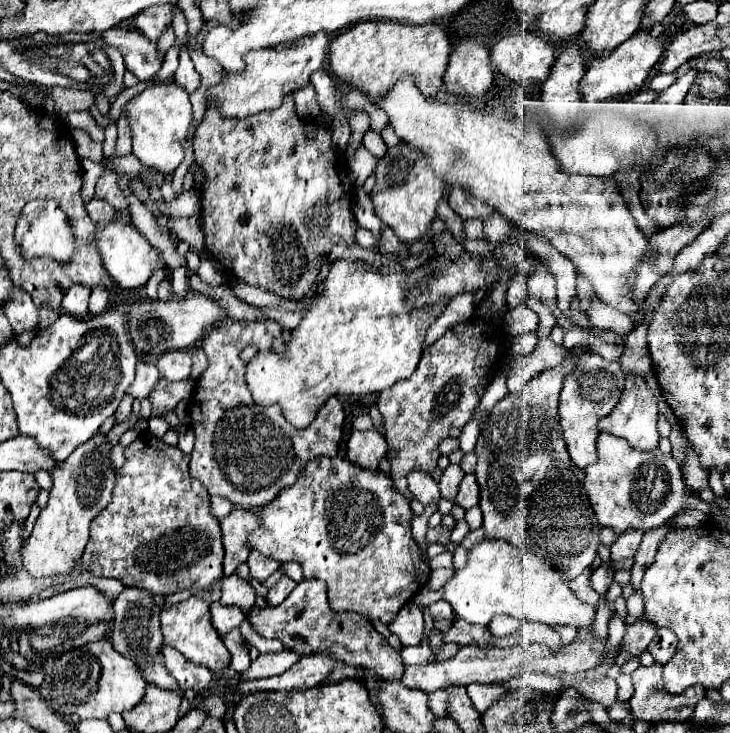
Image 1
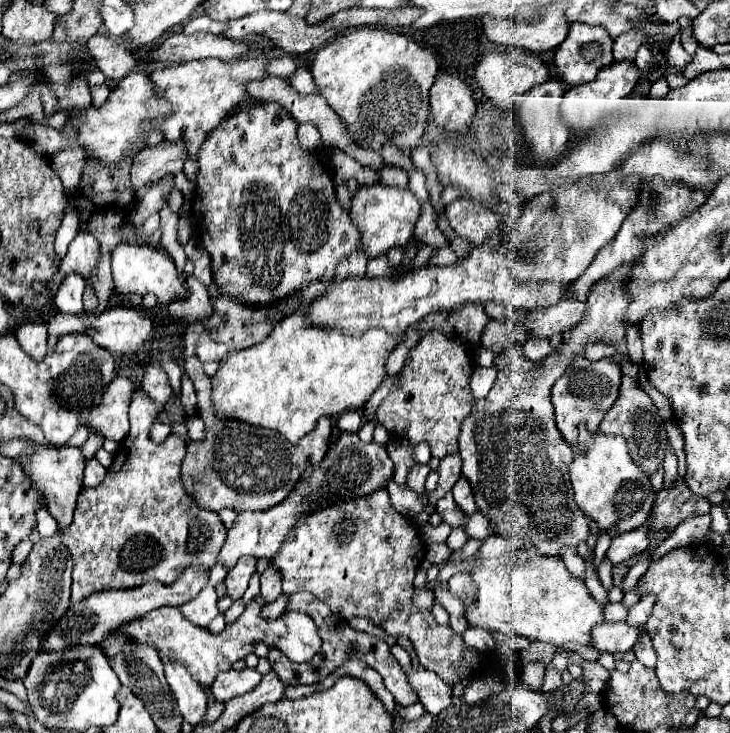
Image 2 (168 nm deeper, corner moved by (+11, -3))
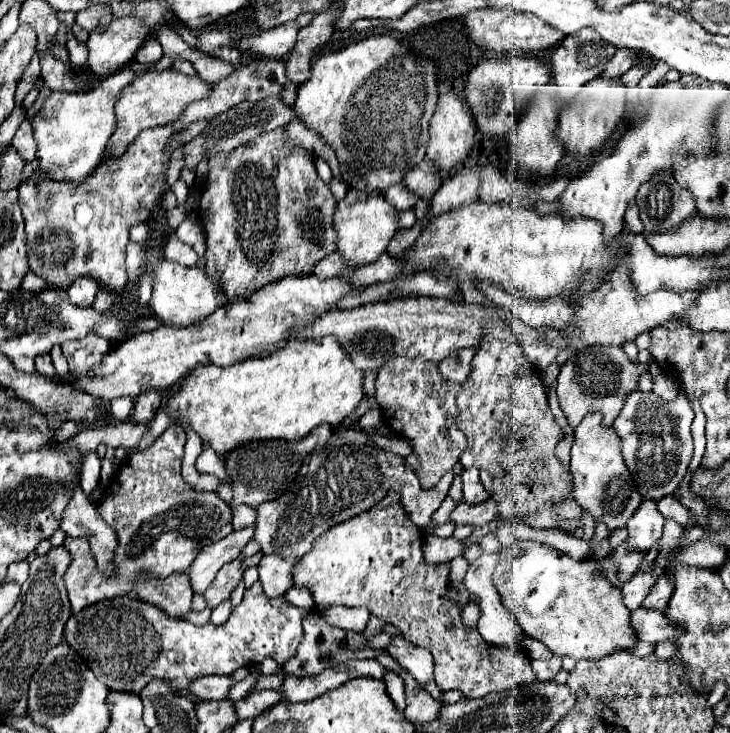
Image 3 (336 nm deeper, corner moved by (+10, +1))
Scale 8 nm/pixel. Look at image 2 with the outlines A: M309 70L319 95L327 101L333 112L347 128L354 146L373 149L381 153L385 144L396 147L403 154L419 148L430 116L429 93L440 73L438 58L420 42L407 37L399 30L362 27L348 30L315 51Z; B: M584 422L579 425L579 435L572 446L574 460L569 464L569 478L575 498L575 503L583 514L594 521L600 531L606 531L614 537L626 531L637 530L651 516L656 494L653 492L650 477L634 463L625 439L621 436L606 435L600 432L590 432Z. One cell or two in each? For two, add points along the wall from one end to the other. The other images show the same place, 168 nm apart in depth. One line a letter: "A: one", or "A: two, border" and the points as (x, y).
A: one
B: one

